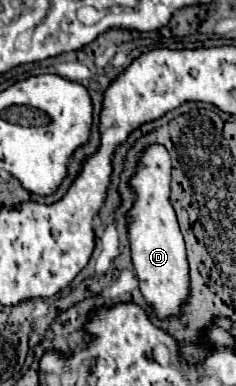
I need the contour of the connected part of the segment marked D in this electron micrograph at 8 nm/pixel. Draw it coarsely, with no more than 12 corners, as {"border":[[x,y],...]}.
{"border":[[142,151],[128,181],[132,263],[160,319],[190,295],[170,203],[170,153]]}

